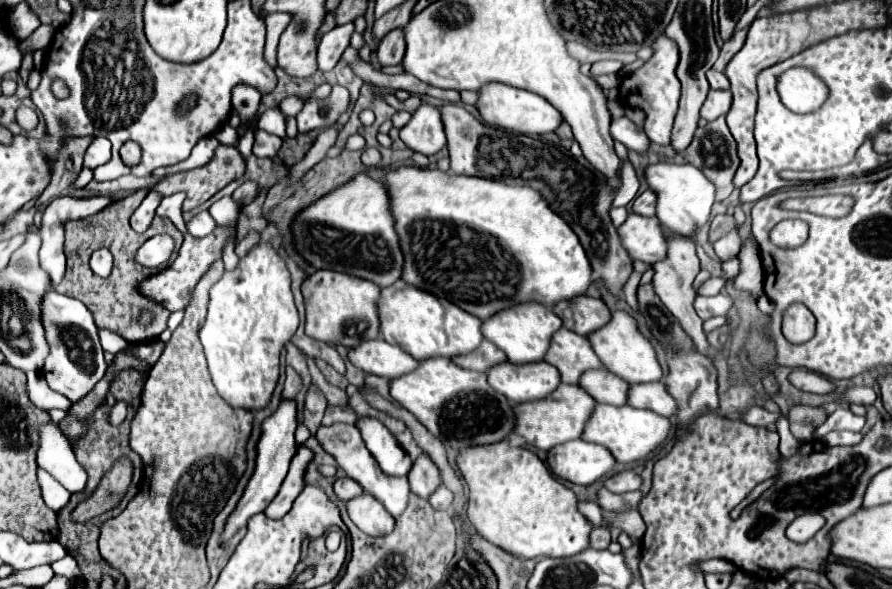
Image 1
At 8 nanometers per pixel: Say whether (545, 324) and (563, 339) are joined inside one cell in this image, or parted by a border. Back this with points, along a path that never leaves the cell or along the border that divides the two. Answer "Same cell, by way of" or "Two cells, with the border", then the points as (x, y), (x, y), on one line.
Two cells, with the border (543, 359), (544, 354), (546, 354), (546, 350), (548, 350), (548, 346), (550, 345), (550, 340), (552, 339), (552, 336), (563, 325)

